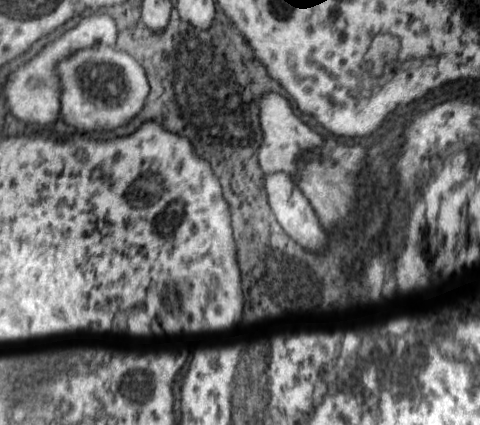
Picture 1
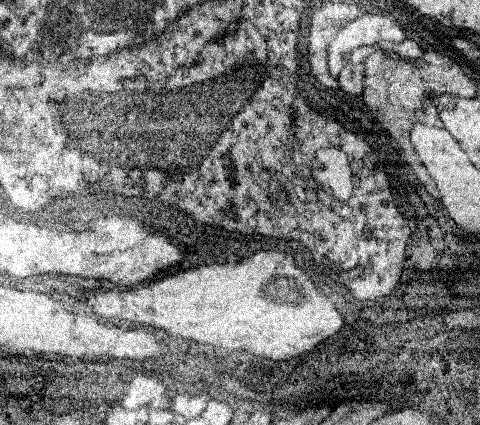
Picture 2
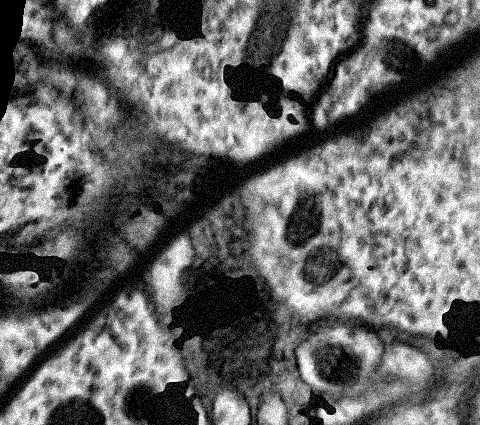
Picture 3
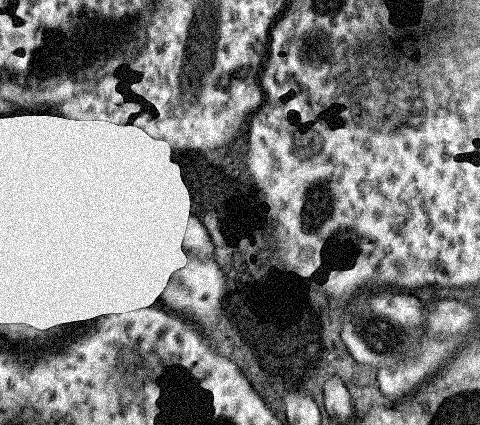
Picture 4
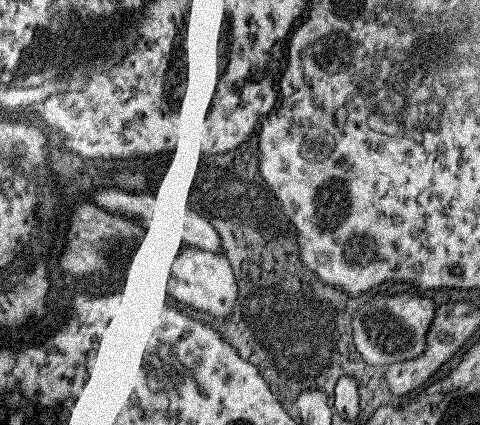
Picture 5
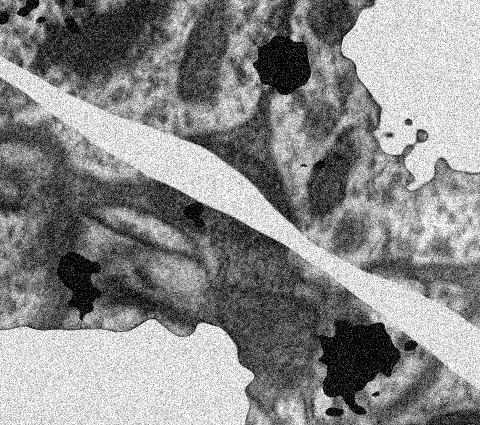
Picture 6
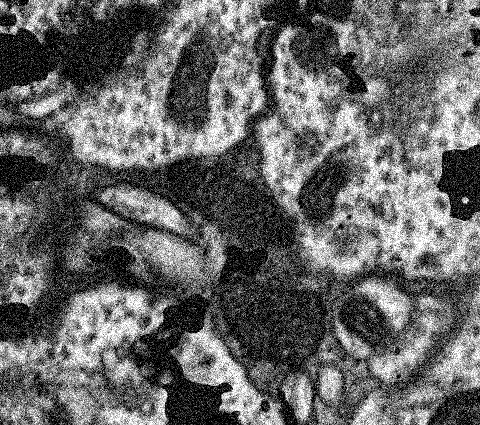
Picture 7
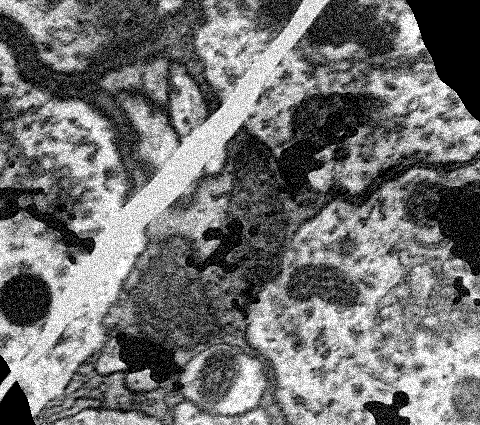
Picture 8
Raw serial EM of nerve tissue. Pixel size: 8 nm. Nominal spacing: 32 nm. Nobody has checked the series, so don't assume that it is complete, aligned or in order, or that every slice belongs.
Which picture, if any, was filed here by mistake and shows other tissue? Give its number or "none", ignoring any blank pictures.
2

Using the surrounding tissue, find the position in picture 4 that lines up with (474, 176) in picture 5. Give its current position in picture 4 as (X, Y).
(457, 172)

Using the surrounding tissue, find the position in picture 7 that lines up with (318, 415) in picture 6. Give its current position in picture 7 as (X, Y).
(327, 401)

